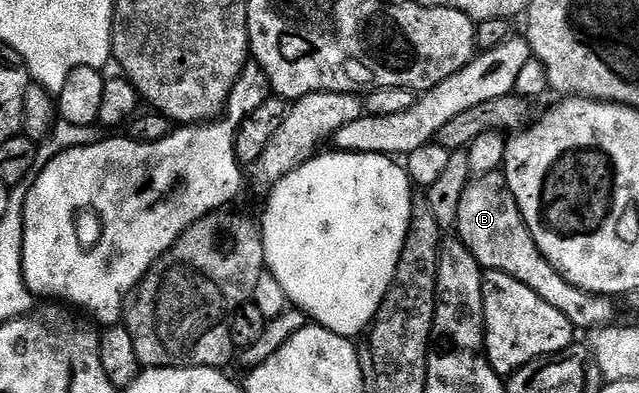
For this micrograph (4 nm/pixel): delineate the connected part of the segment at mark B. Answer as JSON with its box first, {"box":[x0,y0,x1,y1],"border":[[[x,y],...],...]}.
{"box":[453,173,616,332],"border":[[[502,173],[472,177],[464,190],[464,195],[461,196],[461,202],[453,211],[455,211],[455,226],[459,229],[457,231],[459,241],[465,244],[465,248],[469,248],[477,264],[484,270],[505,272],[513,276],[513,280],[521,280],[521,284],[533,288],[533,292],[537,292],[541,300],[553,304],[553,308],[557,308],[557,312],[561,312],[561,316],[565,316],[571,325],[580,331],[588,332],[610,326],[616,321],[615,306],[611,303],[614,301],[610,297],[590,294],[569,284],[569,280],[565,280],[565,276],[561,276],[557,268],[553,268],[553,264],[545,260],[541,248],[537,248],[521,216],[517,200]]]}

